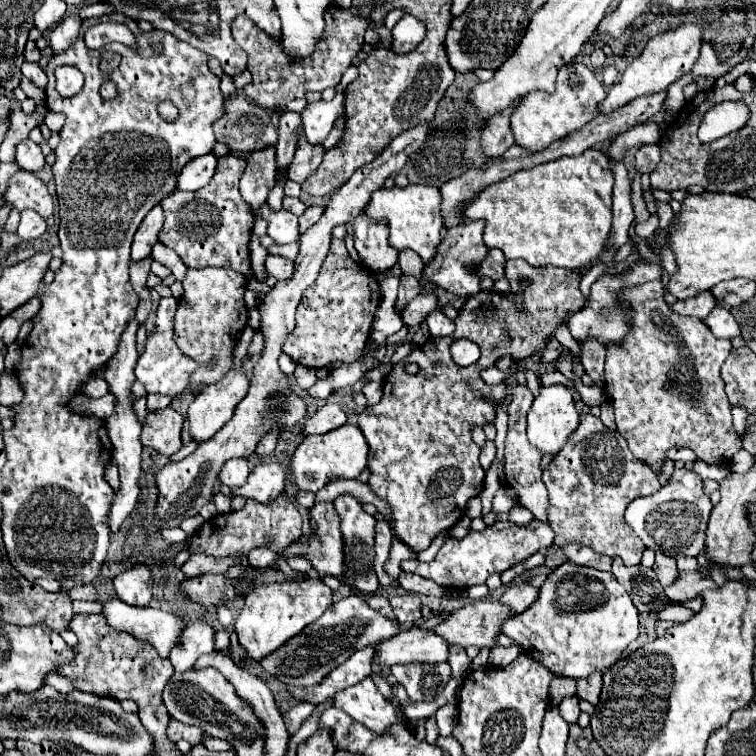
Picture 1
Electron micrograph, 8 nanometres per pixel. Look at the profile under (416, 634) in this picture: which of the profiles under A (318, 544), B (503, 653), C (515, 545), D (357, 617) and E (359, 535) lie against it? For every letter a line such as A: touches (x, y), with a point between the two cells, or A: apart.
A: apart
B: apart
C: apart
D: touches (386, 637)
E: apart

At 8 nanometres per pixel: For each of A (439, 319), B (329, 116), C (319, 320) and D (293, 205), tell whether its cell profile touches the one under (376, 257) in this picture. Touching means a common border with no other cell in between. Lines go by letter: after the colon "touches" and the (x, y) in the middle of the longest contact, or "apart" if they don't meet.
A: apart
B: apart
C: touches (368, 267)
D: apart

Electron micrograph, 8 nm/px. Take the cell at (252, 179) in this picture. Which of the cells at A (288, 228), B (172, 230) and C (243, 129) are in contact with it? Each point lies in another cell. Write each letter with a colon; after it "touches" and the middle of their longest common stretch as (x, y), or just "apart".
A: touches (260, 209)
B: touches (240, 193)
C: touches (260, 150)

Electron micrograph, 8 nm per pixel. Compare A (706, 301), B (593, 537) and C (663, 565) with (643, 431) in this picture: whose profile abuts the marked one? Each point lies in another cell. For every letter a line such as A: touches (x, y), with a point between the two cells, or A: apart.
A: touches (685, 314)
B: touches (633, 454)
C: apart

